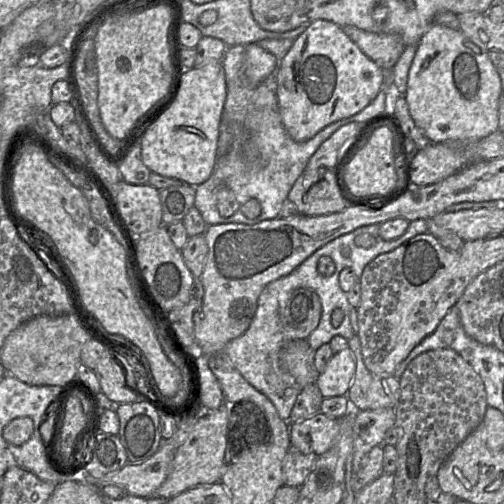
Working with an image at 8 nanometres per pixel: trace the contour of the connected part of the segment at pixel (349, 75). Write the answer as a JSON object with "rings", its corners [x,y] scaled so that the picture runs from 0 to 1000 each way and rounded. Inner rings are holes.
{"rings":[[[627,40],[583,79],[548,141],[560,244],[587,282],[623,272],[647,250],[718,220],[750,188],[760,137],[732,117],[659,42]]]}

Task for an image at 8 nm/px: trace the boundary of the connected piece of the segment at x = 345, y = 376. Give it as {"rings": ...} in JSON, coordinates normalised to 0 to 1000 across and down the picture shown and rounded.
{"rings":[[[688,688],[657,708],[627,760],[643,790],[687,786],[702,744],[704,714]]]}

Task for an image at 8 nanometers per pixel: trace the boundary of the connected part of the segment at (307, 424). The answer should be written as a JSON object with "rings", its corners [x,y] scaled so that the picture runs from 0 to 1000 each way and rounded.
{"rings":[[[637,817],[573,843],[575,879],[603,901],[639,903],[673,865],[673,831]]]}

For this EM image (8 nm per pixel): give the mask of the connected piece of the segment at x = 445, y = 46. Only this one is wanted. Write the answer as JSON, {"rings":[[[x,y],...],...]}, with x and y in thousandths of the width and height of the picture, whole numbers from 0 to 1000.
{"rings":[[[867,46],[855,48],[837,71],[812,139],[802,190],[823,248],[855,284],[948,280],[988,256],[988,210],[996,171],[968,103],[929,77],[915,60]]]}

